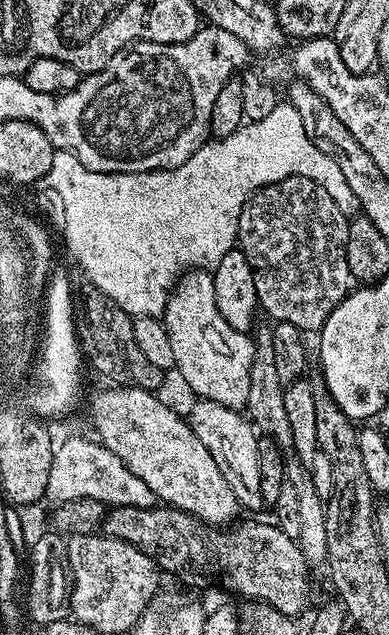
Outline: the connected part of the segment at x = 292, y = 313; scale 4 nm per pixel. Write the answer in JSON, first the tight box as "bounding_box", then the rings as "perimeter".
{"bounding_box":[238,176,352,333],"perimeter":[[[288,176],[278,183],[257,189],[239,213],[238,247],[247,257],[254,274],[254,287],[259,308],[273,318],[273,322],[286,322],[303,333],[319,332],[338,303],[350,292],[352,278],[347,259],[350,219],[343,206],[335,203],[321,184],[306,176]]]}

